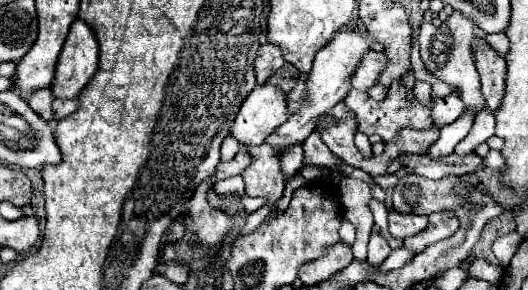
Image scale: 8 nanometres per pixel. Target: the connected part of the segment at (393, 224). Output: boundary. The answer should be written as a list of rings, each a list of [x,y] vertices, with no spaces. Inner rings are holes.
[[[389,211],[389,233],[397,239],[405,239],[409,235],[417,235],[427,227],[425,215],[411,215],[411,213],[397,213]]]

